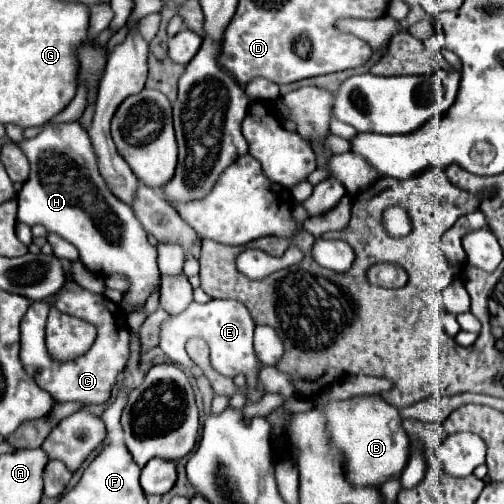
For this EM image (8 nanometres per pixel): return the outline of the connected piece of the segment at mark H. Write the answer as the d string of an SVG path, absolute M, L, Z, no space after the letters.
M78 122L70 124L54 124L44 126L44 130L32 138L18 144L22 152L30 160L30 178L24 182L20 194L18 194L18 222L24 222L28 226L42 224L48 232L60 234L64 240L72 242L80 252L80 262L94 274L110 276L116 272L122 272L130 278L130 288L126 292L126 298L130 304L140 304L148 300L148 292L160 284L160 274L156 268L156 248L150 244L146 230L136 220L130 206L116 200L112 192L108 192L98 168L96 168L96 154L92 148L92 142L86 134L86 130Z

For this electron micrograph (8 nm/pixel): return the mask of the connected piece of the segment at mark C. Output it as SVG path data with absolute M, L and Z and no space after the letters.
M76 282L64 284L64 288L58 292L58 300L54 306L64 314L84 318L86 322L94 324L98 328L96 342L84 356L80 356L72 362L64 362L64 364L54 362L48 356L48 350L44 348L44 326L46 326L50 306L46 302L34 302L28 308L28 312L24 314L22 326L20 326L20 330L22 330L20 360L24 364L24 370L36 380L36 384L40 388L50 392L54 396L54 400L58 400L58 402L76 400L82 404L104 404L110 398L118 372L126 366L126 362L130 358L130 330L122 316L120 306L114 304L112 300L108 300L106 296L84 290Z

